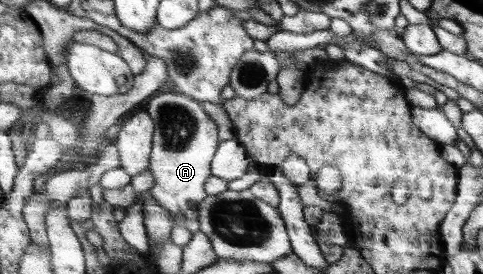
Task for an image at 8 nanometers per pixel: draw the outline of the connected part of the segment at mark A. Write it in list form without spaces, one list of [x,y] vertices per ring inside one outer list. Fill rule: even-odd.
[[[166,92],[154,95],[147,110],[154,122],[153,142],[148,170],[155,179],[152,197],[170,213],[173,225],[183,225],[193,235],[199,231],[199,209],[206,199],[205,185],[210,177],[210,161],[215,157],[218,145],[216,123],[206,115],[195,98]]]

